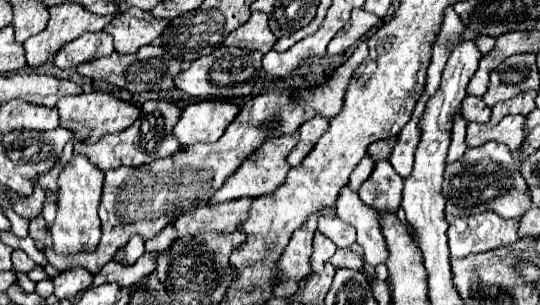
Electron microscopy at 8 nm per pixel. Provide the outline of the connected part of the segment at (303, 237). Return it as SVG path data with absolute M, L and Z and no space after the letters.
M335 207L321 209L317 217L309 217L309 221L305 221L305 225L301 225L297 233L293 233L289 245L285 247L285 253L277 259L279 280L300 281L311 273L307 259L311 255L311 239L313 239L313 233L317 231L317 221L321 217L335 217L335 215L337 215Z

